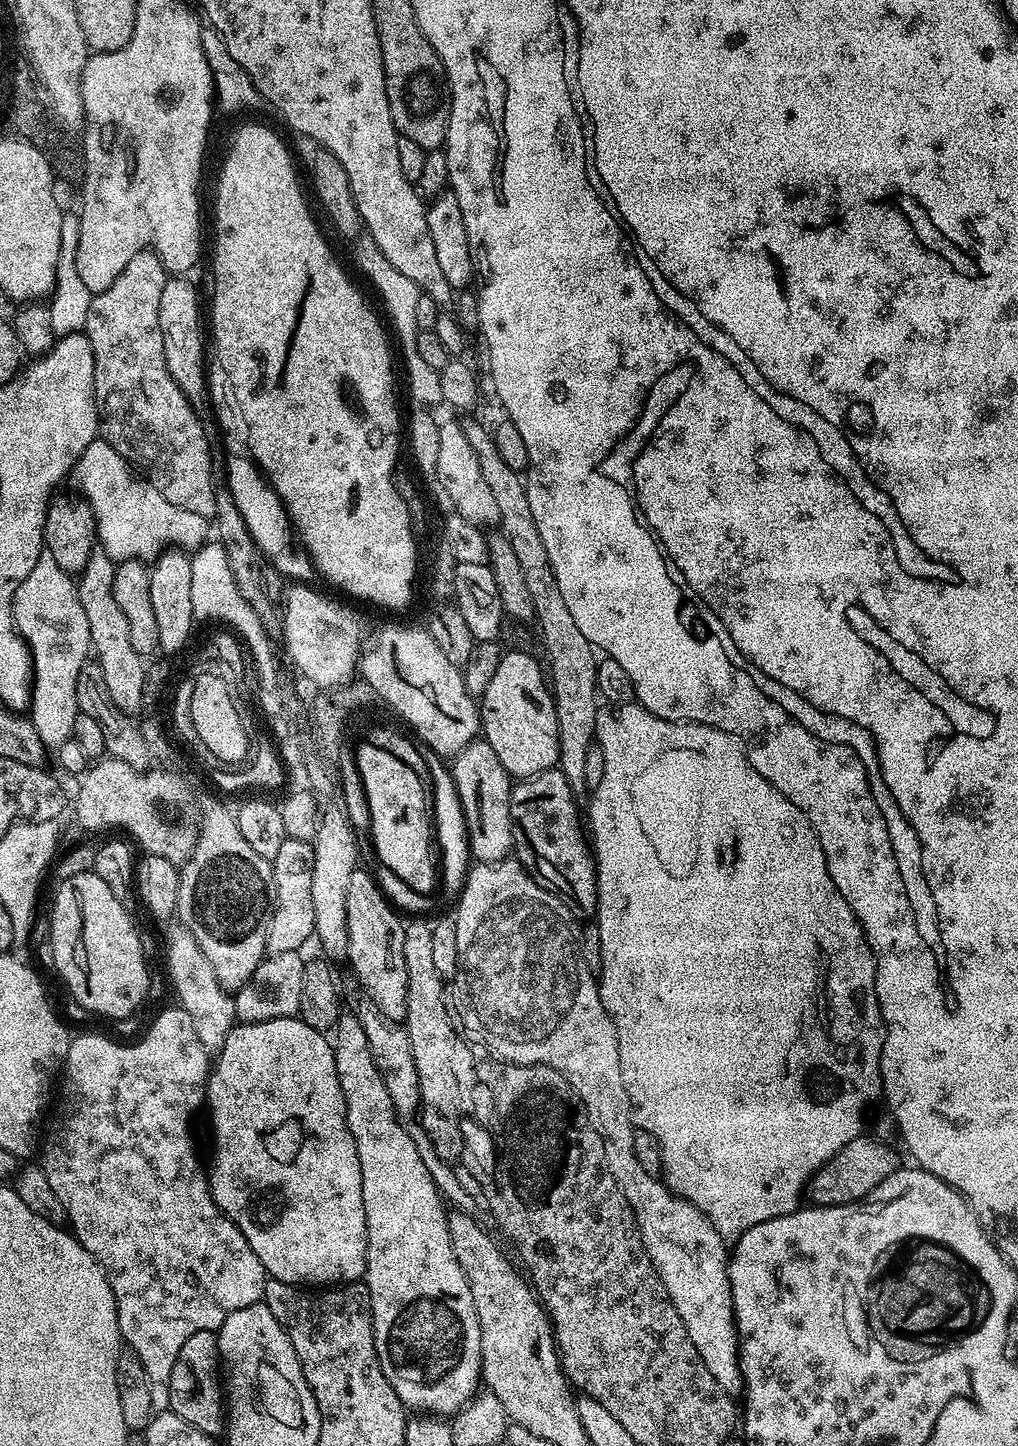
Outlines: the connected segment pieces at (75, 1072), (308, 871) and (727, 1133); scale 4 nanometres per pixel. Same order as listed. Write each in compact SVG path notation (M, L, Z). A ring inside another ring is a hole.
M179 1006L166 1009L149 1026L148 1033L137 1044L119 1044L108 1036L73 1035L62 1065L62 1080L64 1076L65 1084L60 1092L60 1105L56 1108L56 1121L44 1140L44 1153L38 1157L38 1163L44 1169L50 1187L54 1189L54 1194L58 1194L58 1202L62 1202L67 1223L72 1223L72 1235L108 1275L110 1290L114 1290L116 1299L120 1338L127 1351L138 1354L138 1362L142 1362L142 1370L146 1370L153 1413L169 1411L170 1374L174 1374L174 1362L178 1358L178 1350L182 1350L182 1345L186 1343L186 1338L199 1332L216 1332L222 1322L226 1322L226 1318L234 1314L234 1310L261 1303L264 1294L266 1273L262 1262L258 1262L258 1254L250 1250L250 1242L246 1242L242 1230L234 1226L230 1217L225 1216L214 1202L208 1185L208 1173L205 1165L200 1165L196 1140L192 1137L192 1119L195 1118L196 1111L203 1109L206 1104L209 1071L210 1054L204 1049L202 1042L198 1042L198 1033L194 1030L194 1022L190 1022L190 1014L186 1014L186 1010Z
M285 839L278 858L270 861L274 874L276 899L272 906L270 926L266 930L266 946L271 954L300 952L303 944L314 936L314 902L310 902L312 878L312 846L306 840Z
M635 702L608 706L605 709L605 712L604 709L597 711L595 738L595 743L602 750L602 762L604 763L602 782L598 782L598 786L591 789L590 799L586 804L586 807L588 807L588 812L586 808L586 824L590 829L590 848L594 853L596 862L596 915L594 923L598 926L598 931L601 934L602 962L598 973L598 983L602 1006L612 1008L610 1018L620 1016L620 1020L613 1020L614 1026L620 1024L620 1031L617 1032L618 1036L644 1036L644 1040L648 1040L648 1036L660 1036L660 1040L664 1040L664 1036L668 1036L668 1048L672 1048L672 1036L700 1036L700 1052L648 1052L648 1064L624 1064L622 1080L628 1080L626 1094L632 1092L630 1106L632 1107L633 1125L639 1131L650 1134L658 1142L662 1154L662 1168L668 1168L667 1174L662 1176L664 1183L667 1187L676 1184L675 1188L680 1188L680 1196L682 1193L688 1192L688 1198L692 1196L689 1202L695 1205L696 1208L700 1210L708 1208L708 1212L704 1216L716 1216L716 1220L712 1221L711 1224L726 1242L732 1242L732 1232L736 1232L736 1228L741 1228L744 1232L750 1226L756 1226L758 1223L768 1221L772 1217L785 1216L801 1207L802 1197L805 1195L811 1176L830 1157L838 1154L838 1150L842 1150L842 1146L846 1146L865 1131L864 1115L867 1114L868 1107L875 1100L878 1100L878 1093L882 1088L880 1082L880 1051L884 1045L884 1019L880 1013L880 1003L876 997L876 959L864 937L864 931L857 920L857 916L850 910L849 903L846 902L841 891L834 886L834 880L830 878L829 868L826 866L825 852L822 850L809 820L798 810L798 806L794 806L773 784L766 782L766 778L762 778L762 774L758 774L758 770L754 770L754 766L748 760L747 751L741 747L735 737L705 724L694 724L678 720L659 720L657 716L651 716L642 705ZM784 844L790 844L790 852L783 852Z

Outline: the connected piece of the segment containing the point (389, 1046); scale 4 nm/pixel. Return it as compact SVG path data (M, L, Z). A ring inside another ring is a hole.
M360 998L354 1008L354 1014L362 1030L366 1030L366 1042L370 1042L370 1054L378 1066L378 1074L382 1074L382 1082L386 1082L390 1102L394 1102L394 1110L398 1114L398 1122L402 1130L410 1134L410 1142L414 1142L418 1150L418 1158L422 1158L426 1170L430 1170L430 1178L434 1178L434 1186L453 1209L471 1213L477 1197L460 1185L456 1168L451 1163L438 1158L438 1150L434 1150L434 1144L430 1142L430 1136L426 1134L420 1121L422 1090L418 1090L418 1066L414 1066L414 1050L410 1050L407 1027L403 1023L386 1018L386 1014L382 1014L382 1010L378 1010L378 1006L374 1006L374 1002L370 1002L367 998Z

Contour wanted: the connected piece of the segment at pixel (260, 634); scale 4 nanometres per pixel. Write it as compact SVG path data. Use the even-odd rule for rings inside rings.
M217 540L207 541L193 553L190 598L193 599L194 614L192 617L195 621L214 620L239 632L237 635L248 651L254 667L258 683L258 702L265 707L266 711L272 713L287 709L288 703L283 699L284 696L278 684L278 666L270 644L271 639L264 629L264 624L257 618L257 612L238 593L233 571L230 570L230 564L226 559L226 550Z

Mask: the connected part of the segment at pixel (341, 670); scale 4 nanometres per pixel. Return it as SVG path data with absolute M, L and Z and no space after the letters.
M293 583L287 589L282 603L282 641L292 664L316 688L327 690L340 688L353 682L358 672L360 653L362 651L362 636L360 640L360 628L352 621L352 612L343 608L336 600L315 592L314 587L307 583Z

